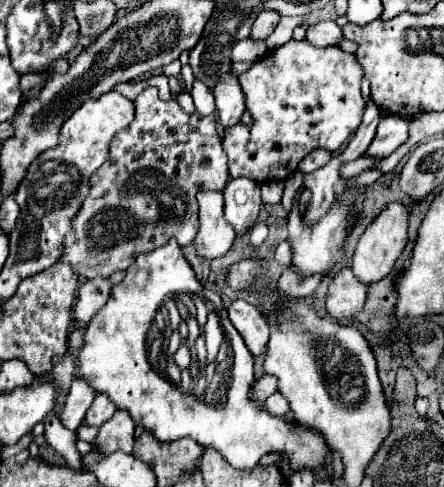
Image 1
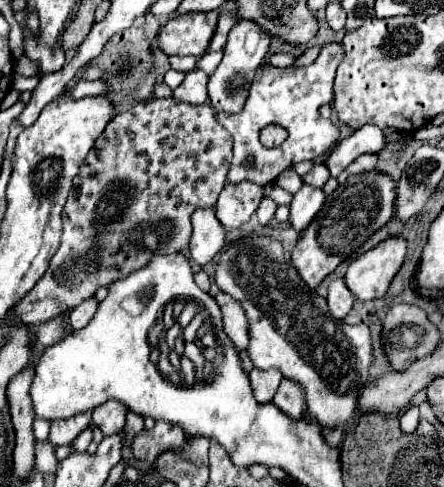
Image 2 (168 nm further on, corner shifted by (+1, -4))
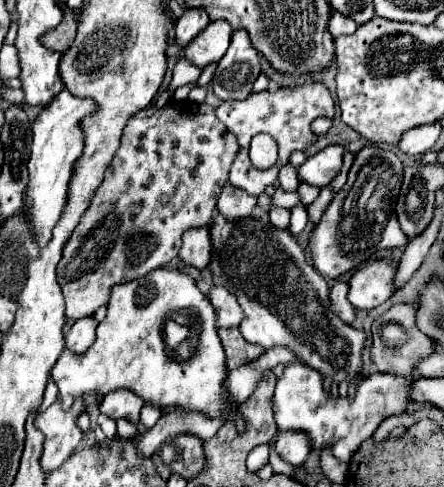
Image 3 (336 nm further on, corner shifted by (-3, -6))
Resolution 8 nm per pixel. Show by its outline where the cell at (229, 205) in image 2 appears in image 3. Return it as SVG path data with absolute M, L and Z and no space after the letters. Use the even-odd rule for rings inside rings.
M225 183L219 201L217 201L217 209L219 213L227 215L227 219L237 219L243 215L251 215L253 209L257 205L257 197L249 195L247 191L239 189L239 187L231 187L231 183Z

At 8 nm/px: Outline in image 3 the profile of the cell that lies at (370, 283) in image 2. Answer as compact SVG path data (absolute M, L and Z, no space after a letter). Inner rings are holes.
M375 261L355 271L349 279L349 301L355 309L373 309L393 295L395 267L387 261Z

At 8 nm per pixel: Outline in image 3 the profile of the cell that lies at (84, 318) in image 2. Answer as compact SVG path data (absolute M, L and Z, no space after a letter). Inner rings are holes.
M83 317L75 321L75 325L65 335L67 349L75 355L85 353L95 341L95 329L97 329L97 323L93 321L93 317Z

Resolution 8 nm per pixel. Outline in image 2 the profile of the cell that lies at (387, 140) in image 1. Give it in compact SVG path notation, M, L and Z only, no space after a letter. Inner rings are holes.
M363 125L347 139L341 139L339 145L329 153L325 165L333 177L339 177L357 157L367 153L379 153L385 147L383 131L377 125Z

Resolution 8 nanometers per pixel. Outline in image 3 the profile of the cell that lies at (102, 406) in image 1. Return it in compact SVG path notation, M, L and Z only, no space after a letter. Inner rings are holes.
M111 391L107 393L101 403L99 403L99 411L103 415L109 415L111 419L127 419L131 423L139 423L139 411L143 407L143 399L139 399L133 391Z

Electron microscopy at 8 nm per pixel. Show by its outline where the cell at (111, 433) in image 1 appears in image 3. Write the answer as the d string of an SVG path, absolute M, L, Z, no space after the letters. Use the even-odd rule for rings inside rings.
M145 403L143 409L141 409L141 417L139 417L139 421L141 421L141 425L155 425L155 423L159 421L161 413L163 413L161 407L151 405L151 403Z

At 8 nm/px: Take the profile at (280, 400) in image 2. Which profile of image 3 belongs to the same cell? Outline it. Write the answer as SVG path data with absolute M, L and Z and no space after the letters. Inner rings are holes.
M299 361L289 363L277 381L273 395L273 413L281 431L303 431L311 439L311 447L319 453L327 447L339 461L349 461L359 445L369 439L383 419L407 411L411 379L387 373L365 377L355 391L355 399L333 397L323 387L323 375Z

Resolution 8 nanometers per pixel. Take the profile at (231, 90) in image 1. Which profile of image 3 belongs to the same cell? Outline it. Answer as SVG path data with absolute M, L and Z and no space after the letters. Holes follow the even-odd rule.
M235 31L231 45L213 75L213 91L219 99L245 99L259 77L259 53L251 47L247 31Z

